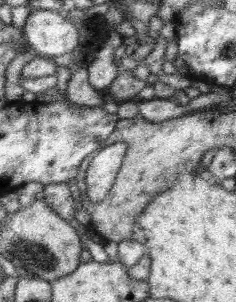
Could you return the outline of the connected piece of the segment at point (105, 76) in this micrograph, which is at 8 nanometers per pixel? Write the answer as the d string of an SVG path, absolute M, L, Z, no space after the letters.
M109 30L108 35L100 44L91 62L88 64L88 81L97 89L104 89L117 78L114 51L122 44L122 37L115 30Z

